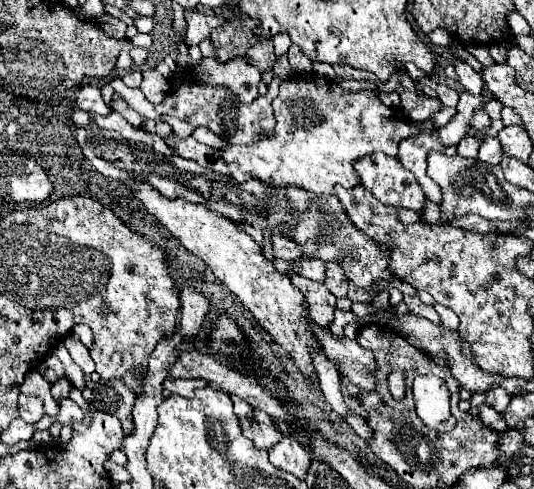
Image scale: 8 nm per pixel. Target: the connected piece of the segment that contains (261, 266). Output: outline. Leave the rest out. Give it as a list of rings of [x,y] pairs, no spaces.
[[[126,184],[134,190],[134,194],[142,200],[146,210],[154,214],[192,254],[196,254],[200,260],[204,260],[214,276],[228,286],[232,294],[238,296],[238,300],[252,312],[252,316],[258,320],[258,324],[270,332],[274,342],[278,342],[296,362],[302,374],[306,374],[310,380],[316,380],[310,348],[320,348],[314,334],[310,332],[308,318],[306,318],[306,302],[298,288],[292,286],[290,278],[284,272],[276,272],[272,262],[264,258],[260,246],[242,232],[232,220],[218,212],[210,212],[206,206],[192,204],[184,198],[164,198],[158,190],[154,190],[148,184]]]

